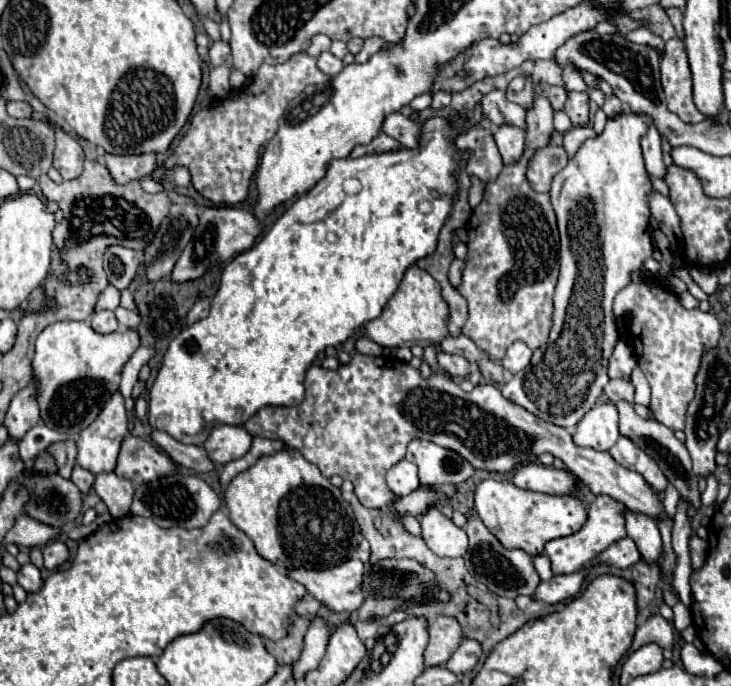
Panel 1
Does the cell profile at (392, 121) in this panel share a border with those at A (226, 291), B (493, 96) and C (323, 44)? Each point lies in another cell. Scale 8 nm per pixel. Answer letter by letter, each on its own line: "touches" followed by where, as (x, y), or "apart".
A: touches (419, 139)
B: apart
C: apart

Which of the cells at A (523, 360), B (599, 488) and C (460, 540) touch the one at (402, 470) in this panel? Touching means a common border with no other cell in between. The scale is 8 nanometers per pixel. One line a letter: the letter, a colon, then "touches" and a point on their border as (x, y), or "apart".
A: apart
B: touches (385, 477)
C: apart

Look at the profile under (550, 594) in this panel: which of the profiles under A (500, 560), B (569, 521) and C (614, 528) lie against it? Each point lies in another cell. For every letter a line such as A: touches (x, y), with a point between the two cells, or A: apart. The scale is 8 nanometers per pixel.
A: touches (536, 589)
B: apart
C: touches (569, 572)

